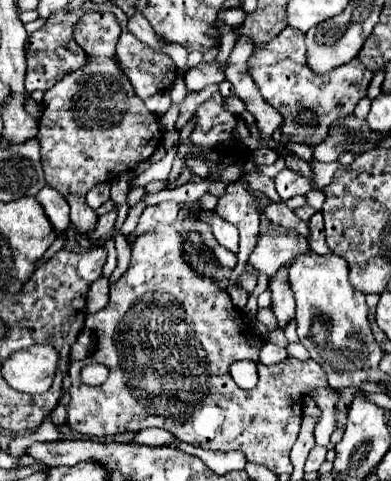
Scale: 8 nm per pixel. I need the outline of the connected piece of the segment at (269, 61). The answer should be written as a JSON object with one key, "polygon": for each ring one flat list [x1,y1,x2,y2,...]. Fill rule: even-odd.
{"polygon":[[286,26,270,44,258,48,250,56,250,76,254,78,262,98,270,102,282,116,284,122,280,126,280,132,292,134,292,142,308,142,316,148,328,132,328,126,338,120,338,116,348,116,354,112,360,98,366,96,372,72,358,60,350,60,348,64,342,64,340,68,334,68,328,74,314,74,308,66,306,56,306,36,304,32,298,32,292,26],[310,110,318,118,316,128,306,128,298,124,298,116]]}

